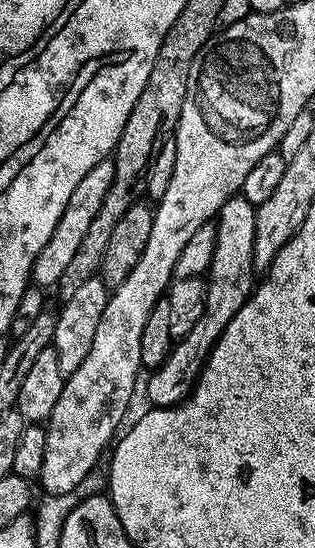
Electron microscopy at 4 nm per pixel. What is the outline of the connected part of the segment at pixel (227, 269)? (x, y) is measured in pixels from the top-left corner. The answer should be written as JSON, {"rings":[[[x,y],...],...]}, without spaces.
{"rings":[[[235,195],[221,208],[215,217],[217,237],[215,238],[215,258],[211,258],[211,266],[207,273],[205,305],[203,314],[199,314],[199,322],[180,333],[177,345],[169,352],[169,357],[154,370],[145,384],[145,396],[155,408],[171,408],[188,400],[189,393],[197,385],[197,377],[201,375],[205,364],[209,361],[211,350],[219,342],[223,330],[243,310],[249,301],[249,295],[255,287],[255,269],[253,267],[253,247],[255,246],[255,214],[257,209],[243,195]]]}

